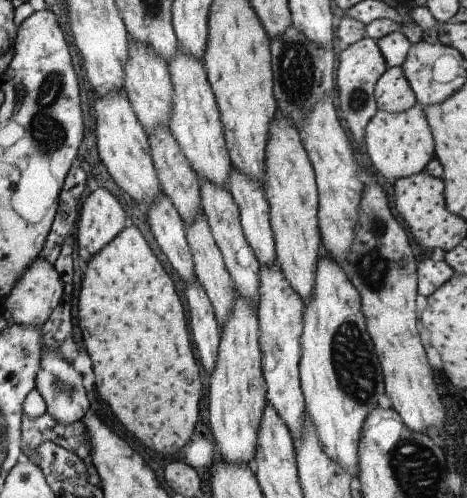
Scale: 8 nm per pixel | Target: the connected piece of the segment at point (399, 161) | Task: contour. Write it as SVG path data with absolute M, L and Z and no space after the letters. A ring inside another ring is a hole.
M420 104L401 113L378 110L365 128L365 141L374 171L391 181L424 171L426 165L435 158L431 128Z

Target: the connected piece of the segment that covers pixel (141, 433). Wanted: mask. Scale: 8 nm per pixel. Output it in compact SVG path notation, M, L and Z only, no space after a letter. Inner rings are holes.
M136 225L127 226L117 237L114 237L108 245L100 252L96 253L94 258L88 262L86 272L81 274L80 294L78 296L79 320L78 325L83 336L83 343L87 353L89 354L93 371L95 374L95 385L98 394L112 408L112 412L120 418L120 422L138 438L142 440L148 448L160 452L160 454L174 454L177 457L181 448L190 440L193 435L194 426L198 422L198 414L200 414L200 396L202 396L202 380L200 380L200 366L194 358L192 352L192 342L190 342L190 334L188 334L188 326L186 326L186 314L182 308L182 300L176 294L174 282L172 278L166 274L166 270L162 268L160 260L152 254L148 242L144 240L144 236L140 234L140 230Z

